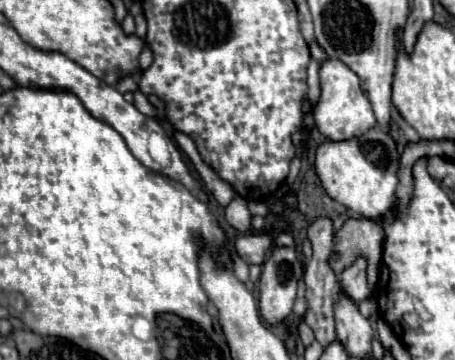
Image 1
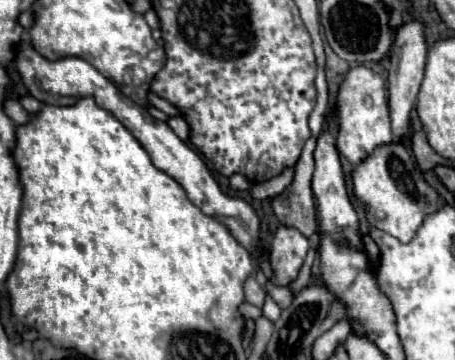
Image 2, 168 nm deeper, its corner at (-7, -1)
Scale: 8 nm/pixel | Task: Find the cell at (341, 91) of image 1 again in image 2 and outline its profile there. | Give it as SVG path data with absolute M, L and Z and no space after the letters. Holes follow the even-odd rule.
M355 66L347 72L345 80L337 92L337 124L339 124L339 138L337 148L339 152L351 162L363 162L377 146L393 142L391 124L389 124L389 108L385 96L385 80L367 66Z

